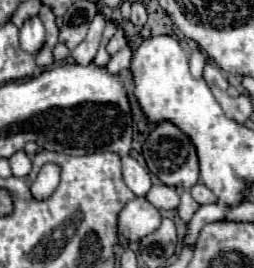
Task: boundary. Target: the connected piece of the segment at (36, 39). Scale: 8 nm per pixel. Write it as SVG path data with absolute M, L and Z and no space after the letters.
M37 16L25 20L23 28L19 30L19 42L21 48L33 56L45 46L45 28Z

